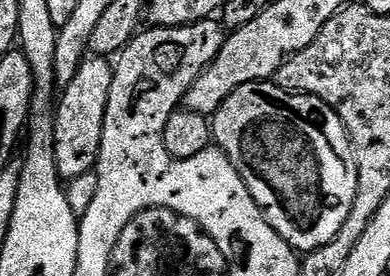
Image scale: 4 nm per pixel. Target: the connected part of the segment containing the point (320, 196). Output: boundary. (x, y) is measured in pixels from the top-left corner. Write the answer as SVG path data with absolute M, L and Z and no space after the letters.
M261 81L259 83L247 83L238 89L234 89L234 93L230 93L230 97L226 97L226 101L222 101L222 105L218 108L215 115L211 116L210 122L212 124L212 138L215 146L223 151L225 157L230 161L230 165L234 165L234 169L238 169L238 177L242 177L250 197L254 197L254 201L258 205L258 209L263 213L265 221L291 247L297 252L307 253L318 249L322 245L326 245L330 241L334 241L338 229L342 229L342 225L346 225L346 217L350 217L352 212L354 197L358 193L358 169L356 168L356 159L352 156L352 142L348 136L348 131L333 107L326 105L313 95L301 95L297 92L277 87L275 82Z

